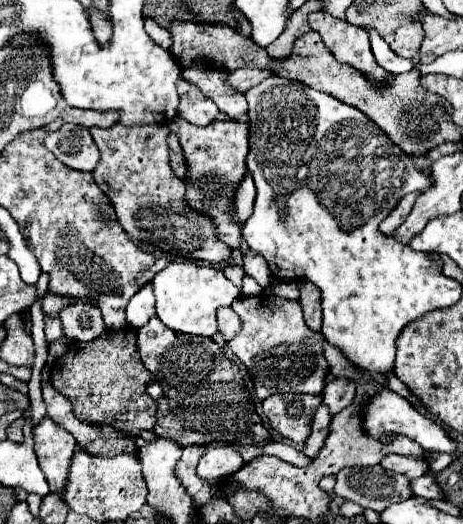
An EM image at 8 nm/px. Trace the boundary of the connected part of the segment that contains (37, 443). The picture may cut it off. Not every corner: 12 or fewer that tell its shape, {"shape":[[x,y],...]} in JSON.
{"shape":[[48,415],[34,453],[50,491],[66,485],[76,439]]}

